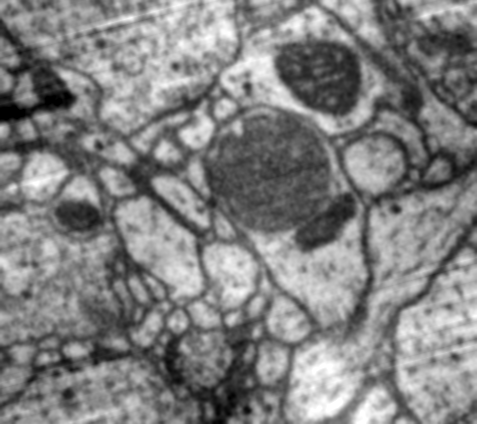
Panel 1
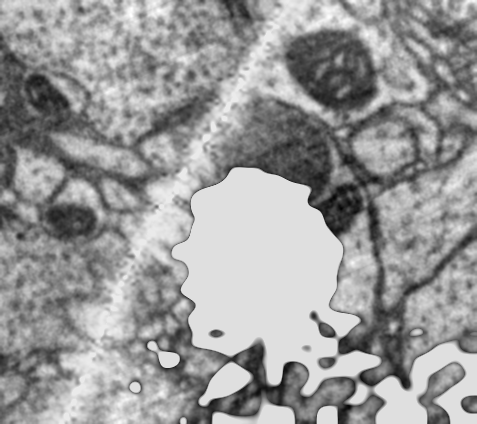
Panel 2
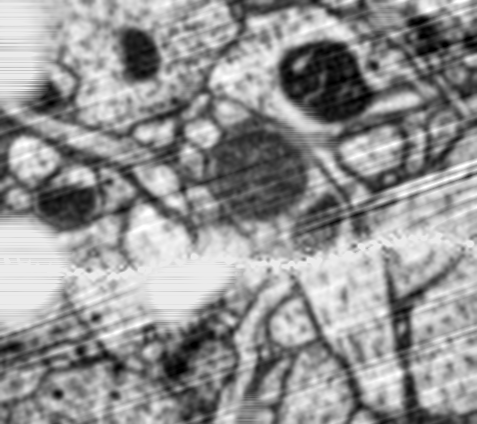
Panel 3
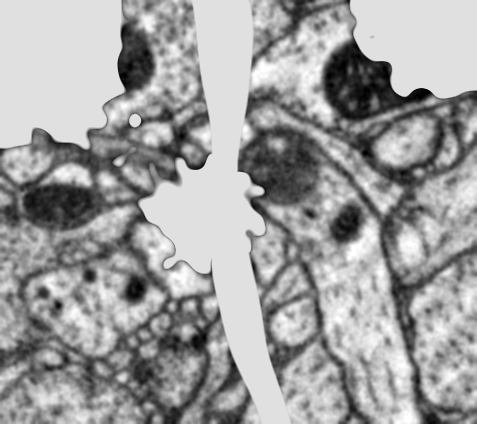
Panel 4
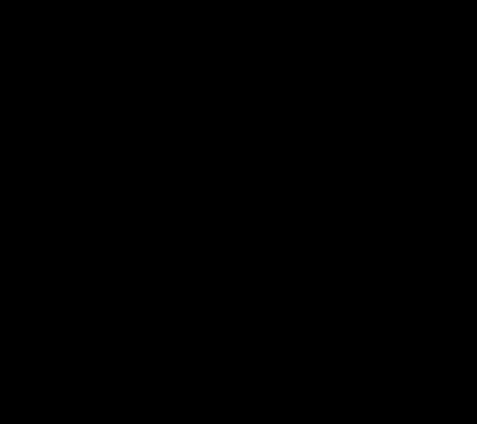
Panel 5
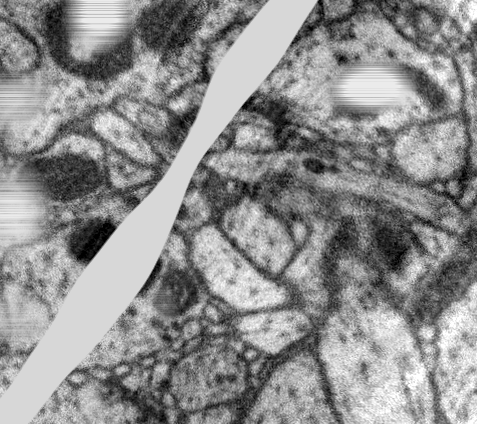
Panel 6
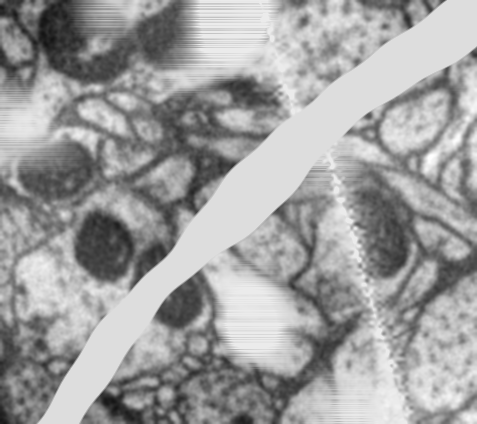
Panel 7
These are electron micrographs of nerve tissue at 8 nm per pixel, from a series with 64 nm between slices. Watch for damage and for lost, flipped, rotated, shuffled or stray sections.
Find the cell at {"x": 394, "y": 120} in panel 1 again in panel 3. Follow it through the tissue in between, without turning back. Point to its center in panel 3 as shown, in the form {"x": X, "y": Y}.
{"x": 417, "y": 160}

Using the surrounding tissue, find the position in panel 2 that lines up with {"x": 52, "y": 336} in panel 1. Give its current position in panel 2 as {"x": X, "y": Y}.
{"x": 47, "y": 346}

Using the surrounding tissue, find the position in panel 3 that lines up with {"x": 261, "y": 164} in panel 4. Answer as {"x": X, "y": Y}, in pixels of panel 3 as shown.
{"x": 239, "y": 166}

